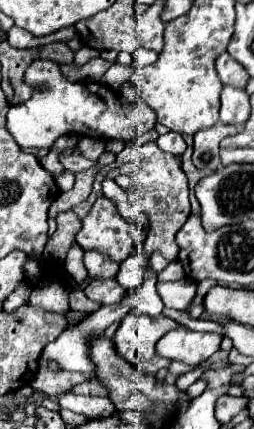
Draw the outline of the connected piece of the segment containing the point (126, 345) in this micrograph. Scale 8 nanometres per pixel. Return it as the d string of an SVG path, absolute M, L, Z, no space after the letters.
M134 309L122 319L122 323L114 335L114 343L116 343L118 353L124 359L138 365L144 373L156 375L158 369L168 367L172 363L172 361L156 355L156 343L166 331L170 331L174 327L180 327L180 325L174 323L172 319L150 317L142 311Z

